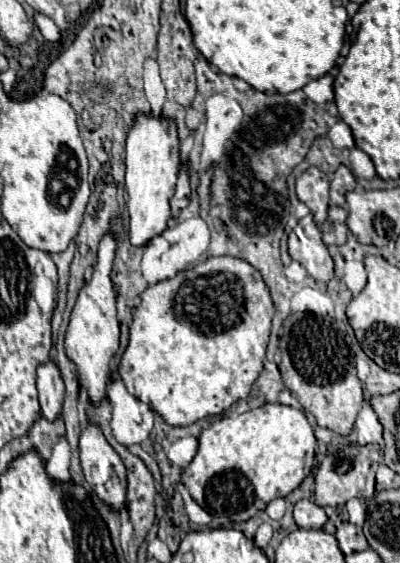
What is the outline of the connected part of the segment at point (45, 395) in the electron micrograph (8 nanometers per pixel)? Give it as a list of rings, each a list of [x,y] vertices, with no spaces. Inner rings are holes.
[[[52,359],[38,365],[36,385],[38,385],[38,399],[40,399],[42,415],[46,419],[54,421],[62,411],[64,381],[62,381],[62,375],[58,371],[58,365]]]

